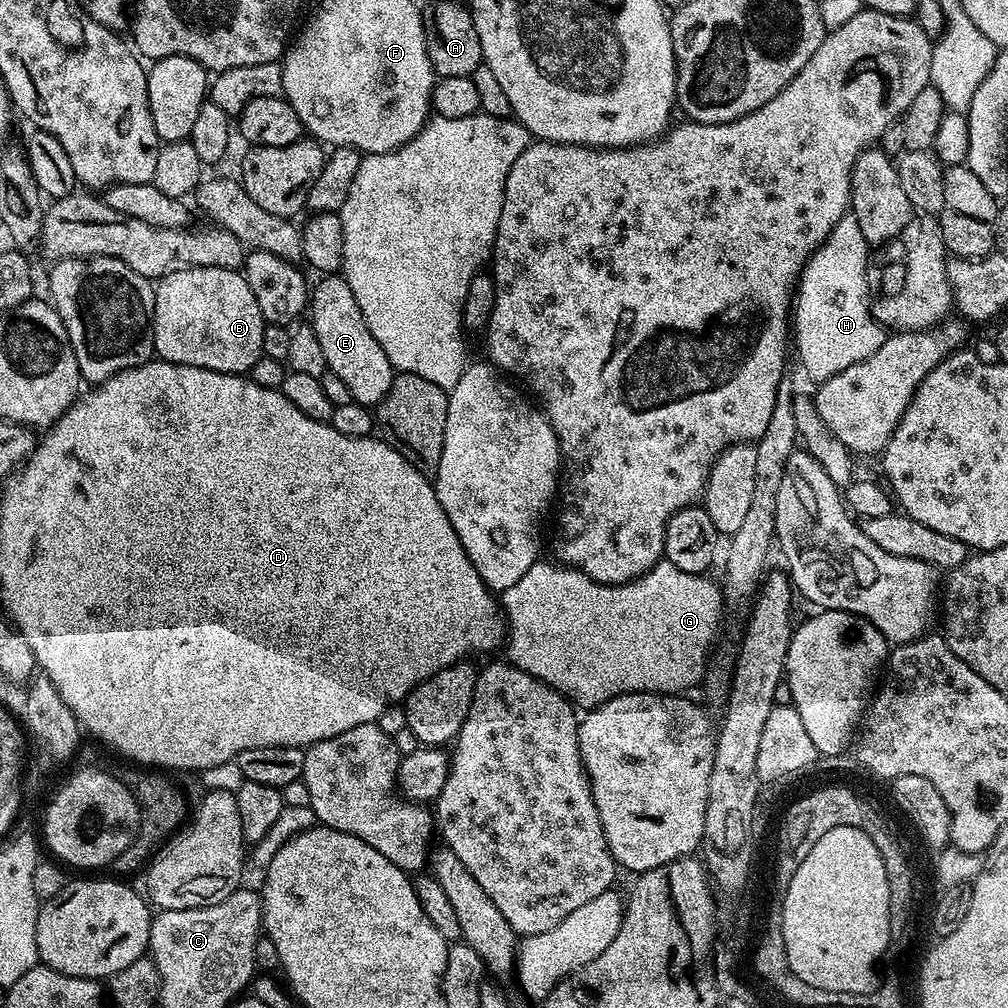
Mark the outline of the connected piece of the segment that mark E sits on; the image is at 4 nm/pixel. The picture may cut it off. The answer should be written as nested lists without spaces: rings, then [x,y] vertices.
[[[324,274],[319,279],[310,292],[310,323],[314,334],[318,334],[328,371],[346,382],[355,403],[375,406],[392,385],[394,369],[390,358],[378,346],[378,338],[370,334],[370,326],[366,326],[366,318],[362,318],[362,310],[358,310],[358,302],[354,302],[354,294],[343,275]]]

